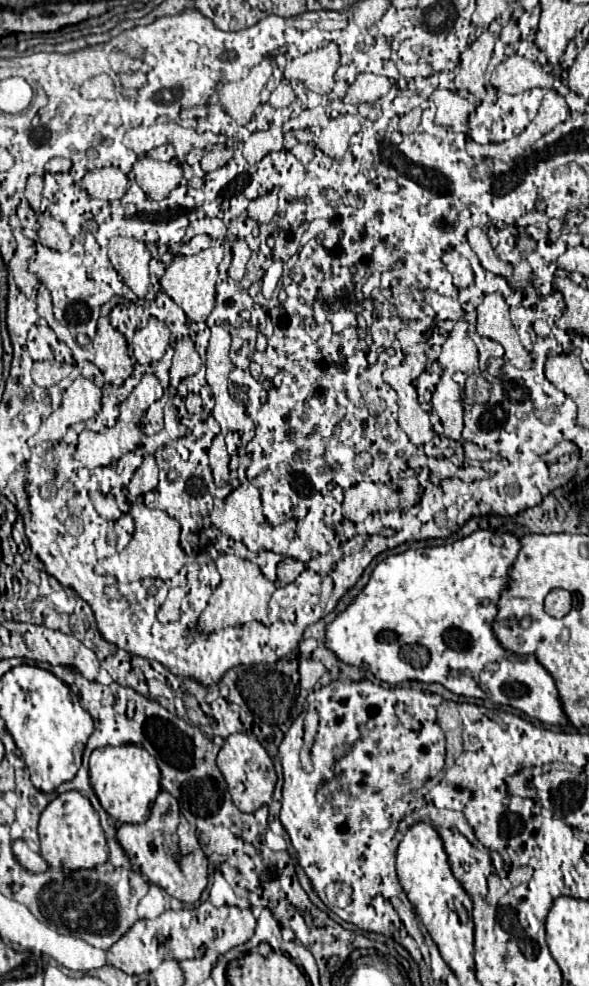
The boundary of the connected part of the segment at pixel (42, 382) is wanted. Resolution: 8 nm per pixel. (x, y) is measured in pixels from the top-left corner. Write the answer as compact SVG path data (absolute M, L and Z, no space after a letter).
M57 361L35 362L31 370L31 376L36 385L51 387L68 377L71 373L71 365L63 365Z

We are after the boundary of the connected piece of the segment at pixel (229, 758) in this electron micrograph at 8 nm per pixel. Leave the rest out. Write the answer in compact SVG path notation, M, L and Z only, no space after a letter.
M247 733L229 735L217 755L217 767L227 781L235 807L241 809L243 813L253 813L271 801L275 783L277 783L277 773L275 773L271 757L267 755L263 745L255 737L251 737Z

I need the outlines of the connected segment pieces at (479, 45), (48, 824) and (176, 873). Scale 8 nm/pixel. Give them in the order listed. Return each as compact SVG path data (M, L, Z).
M487 30L461 54L460 75L456 75L454 85L457 91L472 93L477 100L484 95L484 73L489 64L496 38Z
M65 791L45 807L39 819L39 839L41 855L53 869L93 869L105 863L109 857L105 833L99 825L99 815L89 799L79 791Z
M161 791L151 815L141 825L121 825L117 829L117 841L131 859L133 865L147 877L149 883L163 887L171 897L183 903L197 903L207 887L207 855L203 853L193 825L181 815L179 803L167 791Z

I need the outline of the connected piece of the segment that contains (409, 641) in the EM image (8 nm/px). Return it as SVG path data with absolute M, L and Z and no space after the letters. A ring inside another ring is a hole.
M475 531L463 539L457 539L455 543L447 543L447 545L433 545L425 549L407 549L399 555L389 555L387 559L383 559L381 563L377 563L377 567L371 573L369 583L365 585L365 589L347 605L345 611L341 611L327 627L325 627L325 647L329 651L335 653L337 659L341 659L341 663L345 665L355 665L361 669L369 669L379 681L397 685L403 681L425 681L425 683L441 683L445 689L449 689L451 693L457 695L465 695L465 697L479 697L479 699L489 699L491 703L497 705L511 705L519 711L523 711L525 715L529 715L531 719L537 719L545 725L561 725L565 723L565 715L561 711L561 703L559 703L559 695L557 695L557 687L553 677L547 673L547 669L543 665L537 663L537 659L533 657L523 657L523 655L515 655L505 651L499 641L495 639L495 633L491 629L491 621L495 619L497 613L497 601L499 601L499 593L501 589L507 587L507 571L513 565L517 553L519 553L521 545L519 545L519 537L511 535L511 533L493 533L493 531Z

